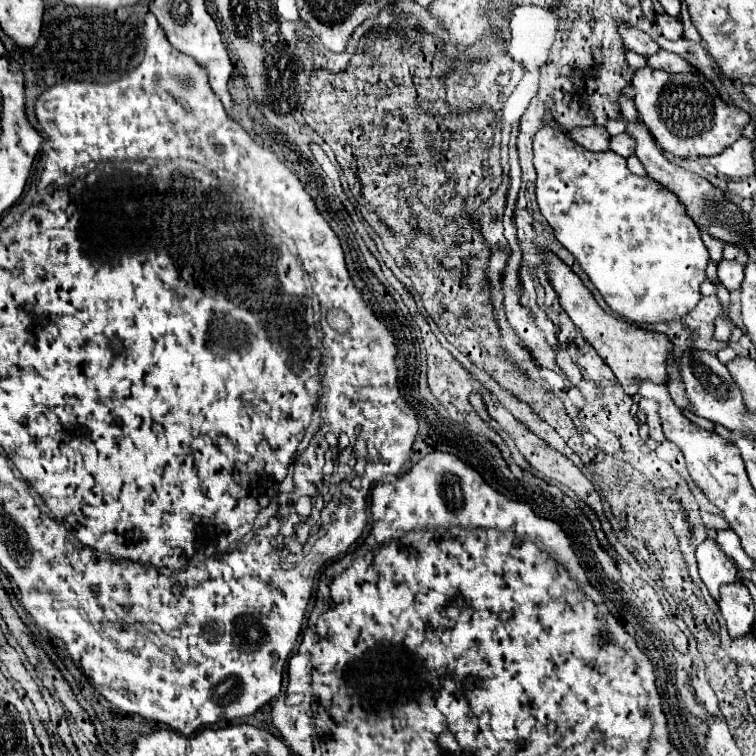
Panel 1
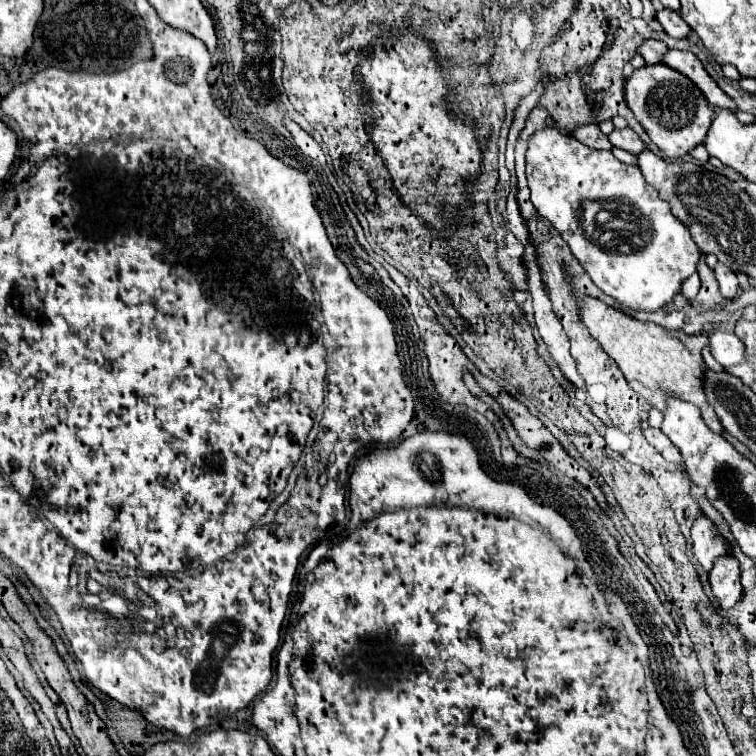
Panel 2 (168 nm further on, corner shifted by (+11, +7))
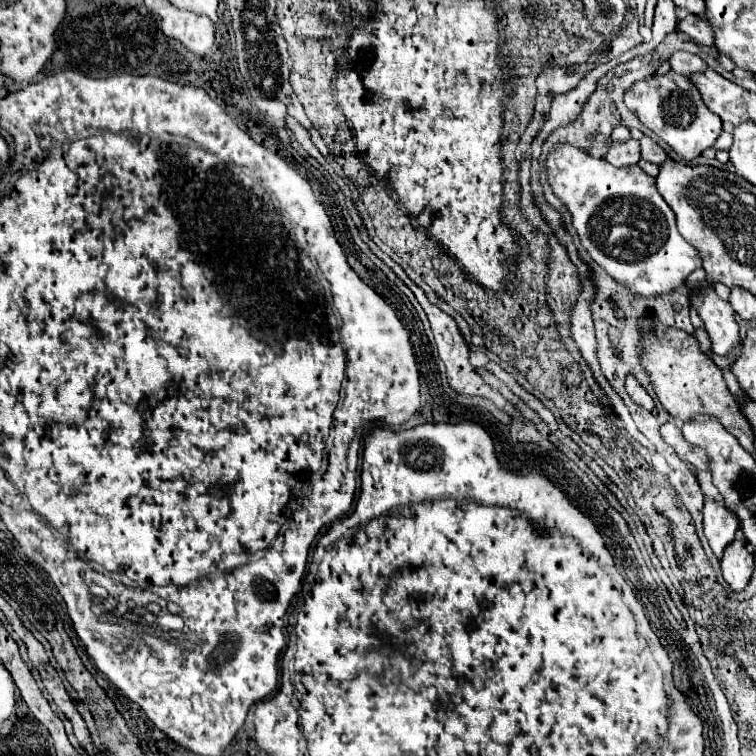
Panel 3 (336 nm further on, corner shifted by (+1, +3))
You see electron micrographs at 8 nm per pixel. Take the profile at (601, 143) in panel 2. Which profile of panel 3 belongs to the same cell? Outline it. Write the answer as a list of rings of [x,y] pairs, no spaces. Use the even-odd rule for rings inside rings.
[[[611,139],[607,141],[609,143],[609,153],[607,153],[607,161],[615,167],[631,167],[631,165],[637,165],[641,155],[639,155],[639,141],[635,139],[629,139],[625,143],[613,143]]]

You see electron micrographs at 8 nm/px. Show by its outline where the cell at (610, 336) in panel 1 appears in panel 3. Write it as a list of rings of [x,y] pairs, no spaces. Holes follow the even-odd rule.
[[[655,325],[655,333],[651,333],[649,339],[651,341],[645,343],[647,349],[643,351],[643,365],[663,407],[681,421],[691,421],[693,415],[715,417],[727,431],[731,431],[739,439],[745,451],[755,455],[751,425],[747,417],[743,417],[737,399],[729,393],[727,383],[723,379],[723,371],[699,351],[697,339],[685,331],[667,329],[661,325]]]

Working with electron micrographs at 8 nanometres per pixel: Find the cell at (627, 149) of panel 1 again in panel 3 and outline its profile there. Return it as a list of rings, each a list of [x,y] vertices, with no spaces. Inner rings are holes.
[[[651,137],[641,139],[641,157],[649,163],[655,163],[655,165],[663,165],[669,159],[665,149],[661,149]]]

